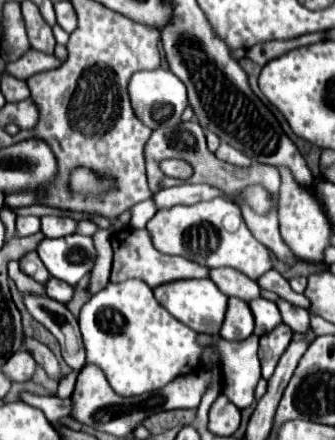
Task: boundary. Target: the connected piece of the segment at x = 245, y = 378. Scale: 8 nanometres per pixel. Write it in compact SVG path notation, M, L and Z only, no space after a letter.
M253 334L243 342L229 342L229 340L219 340L217 346L221 350L221 368L223 368L222 393L241 410L247 408L255 398L253 398L253 390L261 378L261 366L259 366L259 358L257 358L257 344L259 338Z

